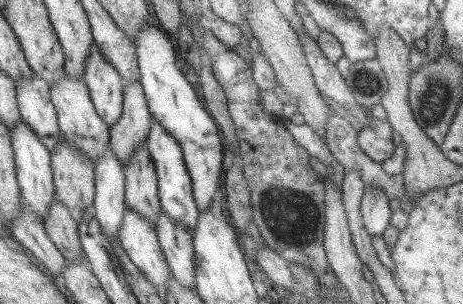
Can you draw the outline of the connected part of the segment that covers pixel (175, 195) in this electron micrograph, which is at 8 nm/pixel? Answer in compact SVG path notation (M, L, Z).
M153 118L152 123L151 134L146 145L151 150L152 157L156 162L162 210L173 220L182 222L195 235L196 230L198 230L198 221L200 220L200 209L196 203L194 182L184 157L184 147L180 145L180 142L168 130L165 130L165 127L158 120Z

